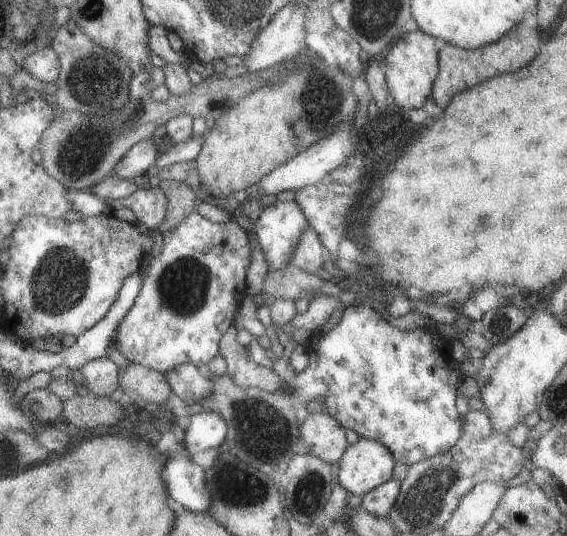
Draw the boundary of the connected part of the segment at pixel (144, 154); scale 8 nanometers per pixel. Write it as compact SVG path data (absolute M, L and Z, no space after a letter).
M155 138L141 140L116 164L119 178L133 180L136 176L143 176L151 166L156 164L160 150Z

